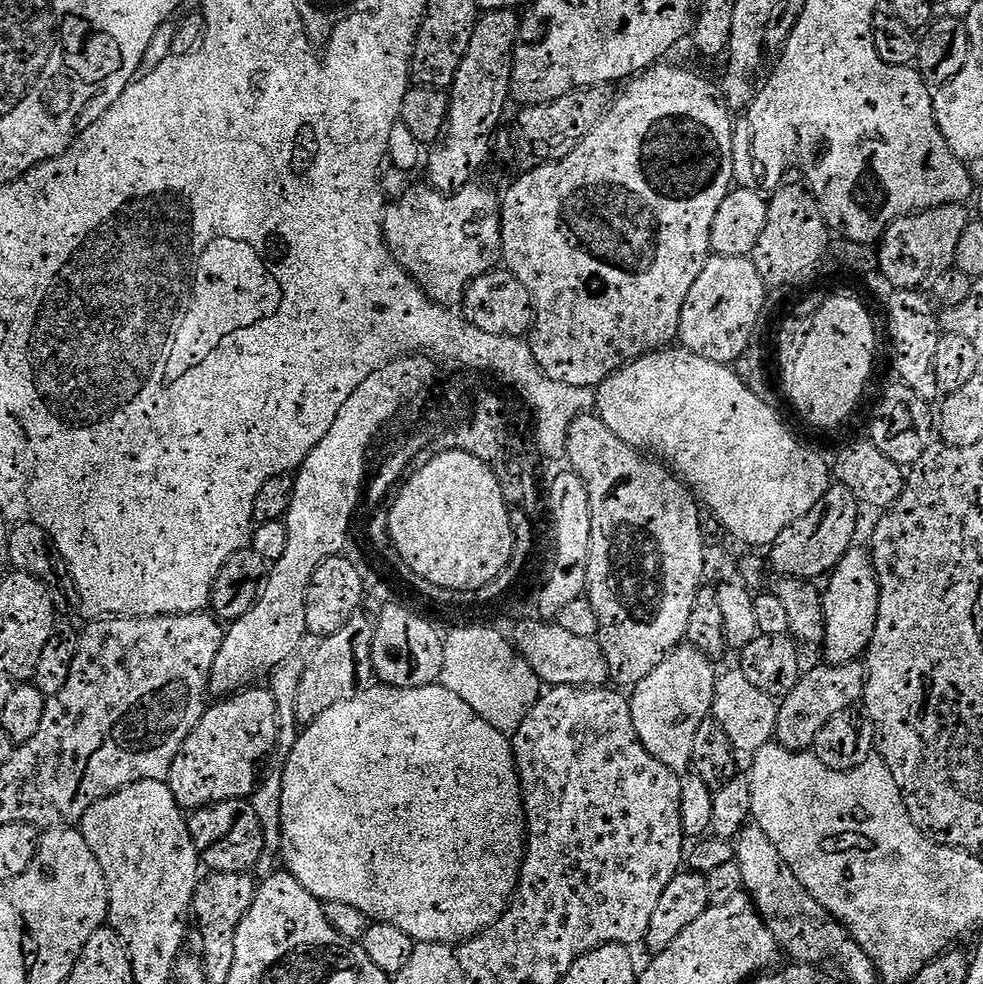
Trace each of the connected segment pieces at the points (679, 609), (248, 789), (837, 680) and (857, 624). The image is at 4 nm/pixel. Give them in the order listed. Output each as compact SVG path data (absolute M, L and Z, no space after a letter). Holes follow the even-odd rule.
M596 568L586 570L586 601L596 615L596 624L600 627L598 639L604 657L608 663L608 675L616 686L628 684L635 686L646 678L670 653L685 643L690 626L690 610L694 610L696 596L662 596L660 602L670 602L664 606L660 616L656 618L656 626L652 624L634 624L624 608L618 604L614 590L610 588L612 574L596 574ZM616 683L616 684L615 684Z
M252 686L213 703L186 738L172 767L172 793L181 808L195 810L227 800L255 797L264 763L276 752L280 740L280 708L276 696L264 686Z
M852 663L856 664L820 664L801 675L794 690L779 701L775 743L791 752L809 751L816 743L818 730L822 730L834 714L856 708L863 701L868 674L863 663Z
M853 546L848 553L836 564L834 571L827 577L828 593L822 597L824 605L824 636L849 636L852 641L848 648L853 652L853 657L860 658L867 653L868 644L872 641L874 626L878 618L878 598L880 597L880 587L876 581L876 574L872 570L872 553L867 547L859 548Z

